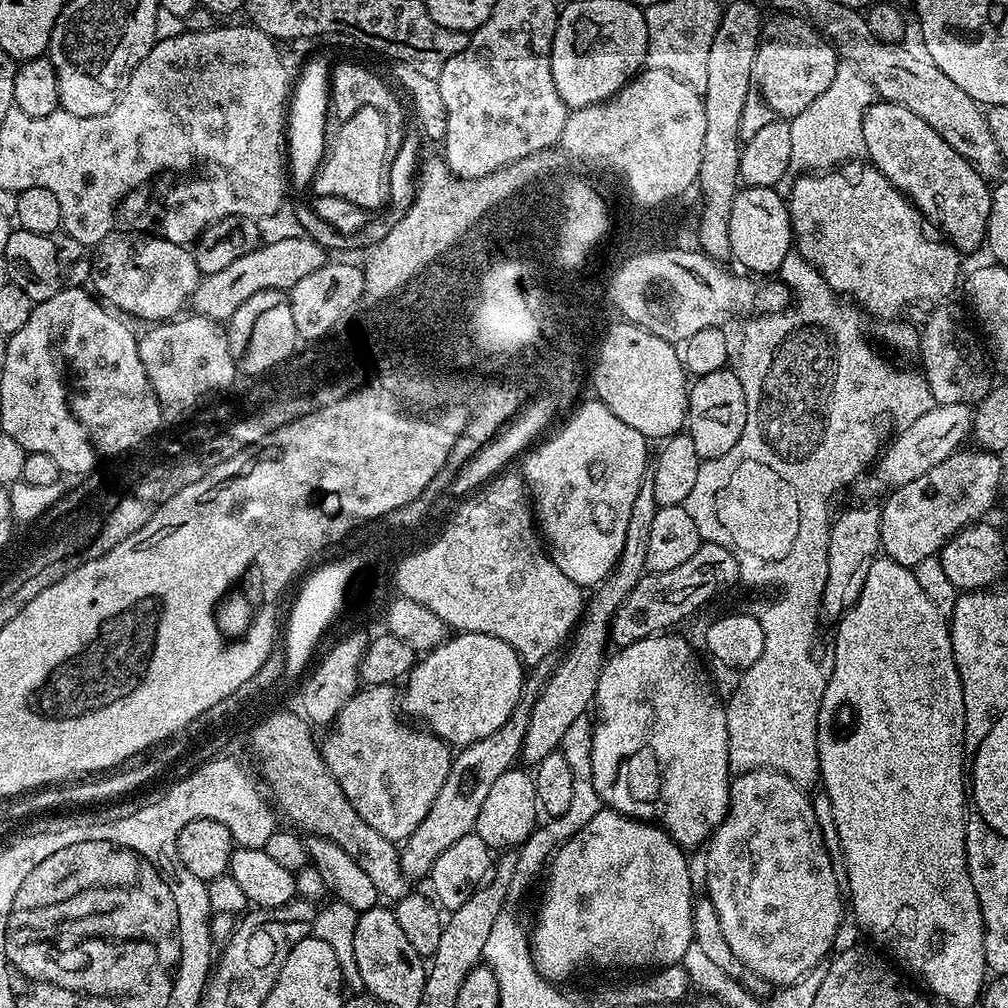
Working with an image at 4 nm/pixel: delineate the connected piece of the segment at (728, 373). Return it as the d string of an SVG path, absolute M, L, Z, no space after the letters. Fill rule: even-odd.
M723 368L714 370L714 374L697 376L691 381L688 389L688 414L686 417L686 434L690 442L694 442L694 450L700 455L701 461L711 462L726 454L742 438L742 426L746 426L746 400L742 394L742 382L736 377L735 371Z

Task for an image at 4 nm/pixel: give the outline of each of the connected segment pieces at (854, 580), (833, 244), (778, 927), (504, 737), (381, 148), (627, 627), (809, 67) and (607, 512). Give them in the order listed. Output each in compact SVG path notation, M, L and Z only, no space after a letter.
M879 507L852 508L831 521L826 550L826 586L820 599L820 611L825 617L828 615L832 622L839 621L855 606L862 586L866 586L866 574L870 574L870 566L874 566L881 552Z
M865 166L865 168L861 170L860 177L857 178L856 184L852 180L847 180L847 178L840 173L840 170L824 170L819 174L800 174L797 175L795 179L796 181L792 184L792 193L787 193L786 196L788 213L790 214L790 222L792 223L795 251L805 262L811 264L813 268L818 269L822 274L822 278L841 297L851 298L867 315L869 312L872 316L882 316L888 320L893 319L892 321L900 318L895 318L895 316L902 315L907 308L912 308L915 304L935 306L947 301L949 297L951 297L948 295L955 290L956 279L960 276L961 253L957 252L954 245L948 243L943 235L938 234L935 227L926 226L926 221L924 216L920 213L920 209L915 208L912 201L902 195L877 168Z
M755 768L753 772L736 776L731 781L728 790L728 813L725 814L723 822L718 825L706 844L706 849L708 848L708 861L704 864L705 870L708 871L706 897L714 904L715 910L718 912L723 937L726 938L728 947L745 968L750 969L772 986L796 984L804 979L806 973L817 963L823 961L829 955L836 931L839 930L842 923L840 915L846 912L845 905L844 908L840 905L842 884L841 881L840 884L836 881L836 872L832 869L832 856L828 853L827 846L824 845L824 832L820 829L820 820L816 817L811 802L808 801L808 795L809 793L793 782L790 777L781 772L775 772L773 768Z
M552 653L540 662L531 665L525 675L522 691L518 698L518 705L514 706L510 716L493 734L478 742L463 745L452 759L450 773L438 792L438 797L427 811L426 818L418 824L414 834L403 841L400 848L400 865L407 878L415 880L422 876L427 877L438 860L439 855L458 842L476 826L478 813L482 810L483 800L487 792L494 786L494 781L506 769L513 767L519 759L522 742L525 740L526 729L530 724L534 705L538 696L545 688L550 674L559 664L559 657Z
M363 108L358 110L352 118L339 121L340 129L331 137L327 145L323 160L316 171L310 185L316 196L336 195L344 198L360 208L367 210L380 210L386 204L386 169L390 163L388 151L388 127L386 118L378 110Z
M701 543L692 557L687 562L682 562L682 566L665 572L648 572L638 582L638 586L634 586L630 594L626 594L622 606L616 608L612 619L611 643L621 649L639 640L667 633L719 592L739 584L740 567L732 552L724 546Z
M788 14L773 15L773 20L765 19L760 29L760 44L754 54L754 66L750 70L750 90L746 90L746 106L742 106L742 122L740 123L740 139L748 141L754 138L758 130L780 121L791 122L795 116L802 114L830 82L834 82L834 74L838 67L835 48L803 18L793 18Z
M589 398L584 405L582 404L567 417L569 420L565 422L564 429L557 436L550 437L541 448L533 447L523 457L525 460L522 475L530 493L531 503L534 505L534 520L538 525L539 535L546 545L548 557L552 559L554 566L558 566L558 570L562 570L562 574L566 574L566 578L570 578L570 582L581 586L589 586L588 584L599 586L612 572L612 567L616 565L622 554L622 542L626 542L626 526L630 522L630 509L634 506L634 498L638 495L640 485L646 480L646 469L650 464L650 454L648 458L650 444L641 432L626 426L626 422L622 422L622 418L614 418L614 414L610 414L610 410L600 400Z

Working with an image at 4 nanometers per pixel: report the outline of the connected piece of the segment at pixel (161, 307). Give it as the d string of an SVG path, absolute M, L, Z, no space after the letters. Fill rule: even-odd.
M111 232L94 248L91 287L101 301L107 302L125 317L137 316L147 322L179 317L196 292L200 279L195 255L185 245L175 244L161 236Z

